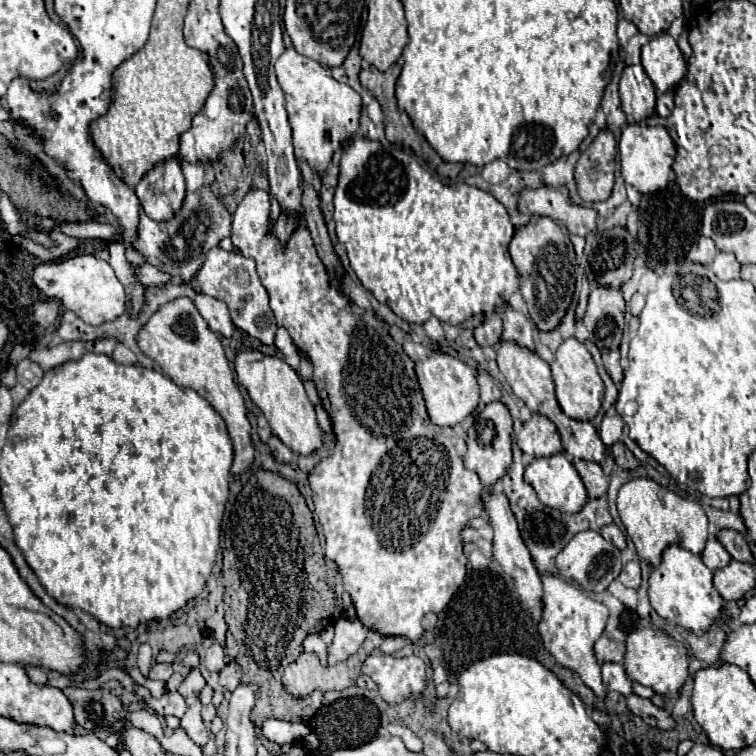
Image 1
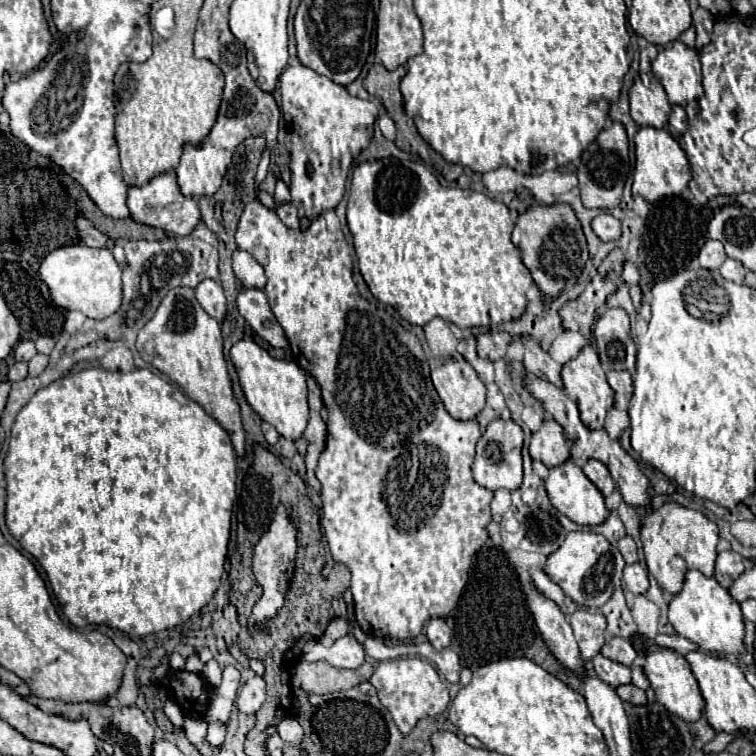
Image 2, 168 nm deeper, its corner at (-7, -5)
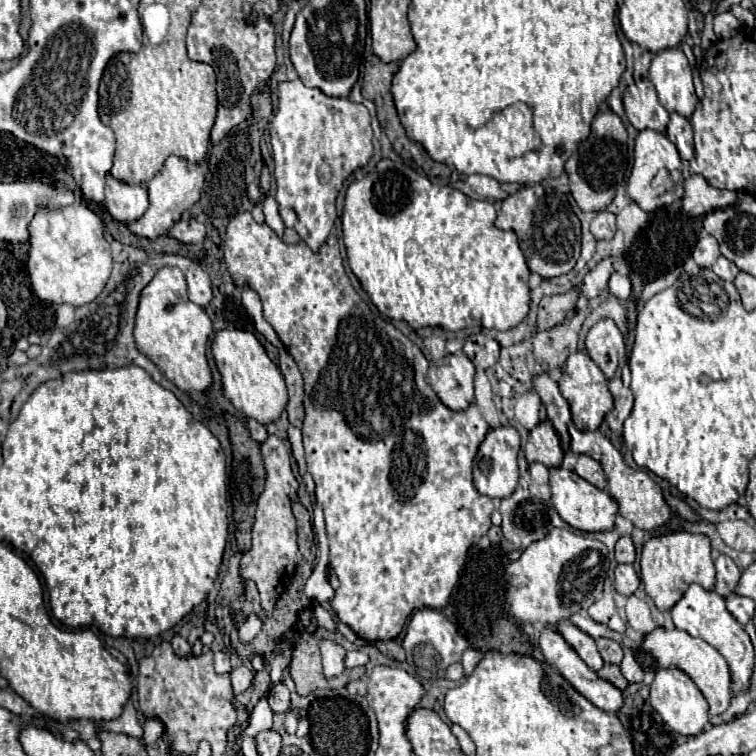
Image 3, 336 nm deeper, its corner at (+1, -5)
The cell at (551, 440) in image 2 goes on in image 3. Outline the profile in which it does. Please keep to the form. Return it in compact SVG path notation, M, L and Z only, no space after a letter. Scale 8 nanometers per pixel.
M546 419L542 423L538 423L528 437L526 443L526 459L528 463L542 463L546 467L560 467L562 463L562 447L560 447L560 439L558 433L554 429L554 425Z

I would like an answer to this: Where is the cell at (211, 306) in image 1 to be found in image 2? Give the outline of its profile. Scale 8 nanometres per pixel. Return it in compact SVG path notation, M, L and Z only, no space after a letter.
M212 279L202 281L202 283L196 287L196 299L198 299L198 303L204 307L204 311L206 311L208 315L212 315L214 319L224 321L224 317L228 315L224 291L222 291L222 287L220 287L216 281L212 281Z

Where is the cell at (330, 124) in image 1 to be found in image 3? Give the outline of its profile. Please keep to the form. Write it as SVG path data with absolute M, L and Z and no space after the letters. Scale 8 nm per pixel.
M300 79L280 83L278 87L278 111L272 119L270 137L272 137L272 157L274 157L274 179L276 179L276 203L284 227L292 227L302 241L318 251L330 235L336 213L336 197L346 181L356 169L364 167L374 149L372 149L372 129L370 129L370 113L362 103L352 103L344 97L328 97L320 89L306 87Z

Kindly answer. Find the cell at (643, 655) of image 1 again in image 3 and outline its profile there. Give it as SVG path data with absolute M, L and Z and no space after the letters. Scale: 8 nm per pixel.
M672 667L672 669L658 669L656 671L656 677L654 677L652 687L650 687L650 703L658 711L658 715L664 719L664 723L672 731L676 731L676 733L680 733L684 737L700 735L704 729L710 727L708 703L706 703L704 695L694 685L694 681L686 673L676 669L676 667Z

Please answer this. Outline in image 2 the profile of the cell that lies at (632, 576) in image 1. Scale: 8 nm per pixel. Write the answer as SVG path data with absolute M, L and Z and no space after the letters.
M636 563L636 565L626 565L624 569L624 577L622 577L626 589L634 595L644 595L648 591L648 571Z

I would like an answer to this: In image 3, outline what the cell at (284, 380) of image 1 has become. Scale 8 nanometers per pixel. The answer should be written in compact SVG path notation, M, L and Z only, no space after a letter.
M238 329L216 331L212 341L212 355L222 377L222 393L238 411L256 419L258 423L270 423L280 417L288 403L286 383L254 333Z

